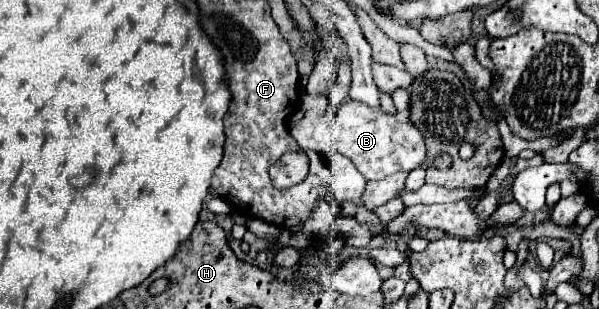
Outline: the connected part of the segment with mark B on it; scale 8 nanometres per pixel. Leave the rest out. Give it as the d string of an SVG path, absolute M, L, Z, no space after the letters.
M346 101L338 107L334 121L330 123L330 141L332 147L346 155L356 169L370 181L370 179L384 179L396 171L412 171L416 169L426 155L422 133L406 119L398 121L388 117L382 109L374 111L364 103Z

